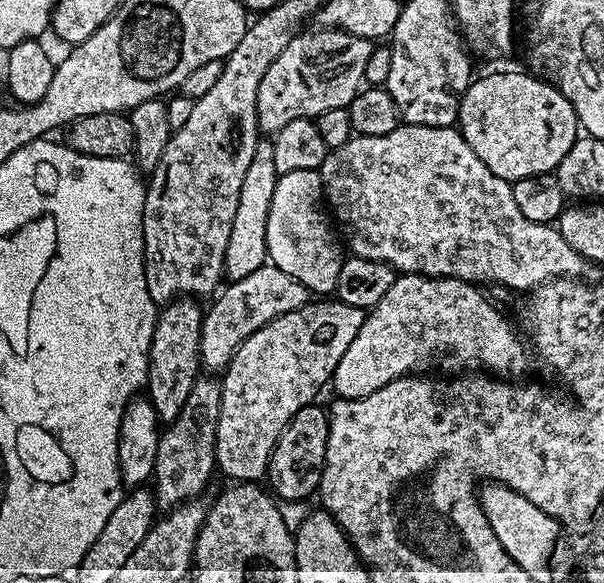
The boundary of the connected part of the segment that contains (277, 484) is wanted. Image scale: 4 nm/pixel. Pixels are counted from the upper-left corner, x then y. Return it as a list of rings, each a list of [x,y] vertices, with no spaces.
[[[313,402],[307,404],[306,406],[302,406],[302,410],[298,410],[298,414],[294,414],[294,418],[290,418],[290,422],[287,424],[287,426],[284,427],[284,429],[282,430],[282,434],[278,438],[278,442],[274,446],[274,450],[272,451],[272,457],[270,457],[268,460],[268,471],[266,473],[266,481],[268,480],[269,485],[267,484],[267,487],[271,489],[271,491],[275,493],[275,495],[279,497],[281,501],[308,500],[309,497],[311,497],[311,492],[313,495],[313,493],[315,493],[317,489],[319,489],[320,487],[320,475],[322,474],[322,470],[324,469],[324,459],[326,458],[326,438],[328,437],[328,413],[327,411],[325,411],[323,407],[320,409],[318,405],[319,403]]]

